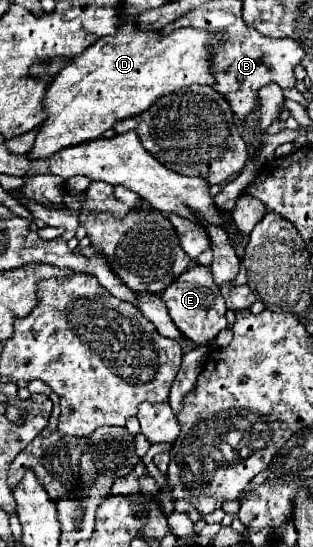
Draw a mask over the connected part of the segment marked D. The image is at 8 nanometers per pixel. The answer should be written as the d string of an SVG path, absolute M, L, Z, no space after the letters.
M125 24L119 28L115 36L105 36L97 40L93 46L89 46L83 54L75 56L51 82L45 98L45 108L49 112L47 120L37 128L37 140L33 150L27 154L29 158L47 158L63 148L69 148L73 144L89 142L99 138L105 130L109 130L117 120L137 116L145 112L159 96L187 88L191 84L205 84L213 86L213 76L209 74L209 40L219 40L221 34L213 34L207 30L197 28L179 28L171 32L169 36L163 36L161 32L141 32L135 24Z

